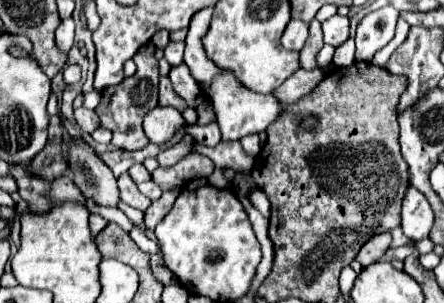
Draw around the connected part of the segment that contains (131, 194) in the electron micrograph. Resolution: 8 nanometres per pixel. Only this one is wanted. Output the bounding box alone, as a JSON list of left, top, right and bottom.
[118,172,152,212]

